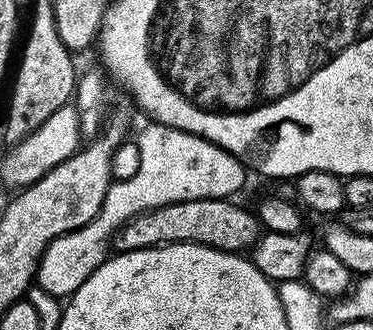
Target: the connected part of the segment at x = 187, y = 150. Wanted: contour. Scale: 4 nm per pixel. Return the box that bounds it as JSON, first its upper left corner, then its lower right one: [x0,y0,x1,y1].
[36,123,246,299]

